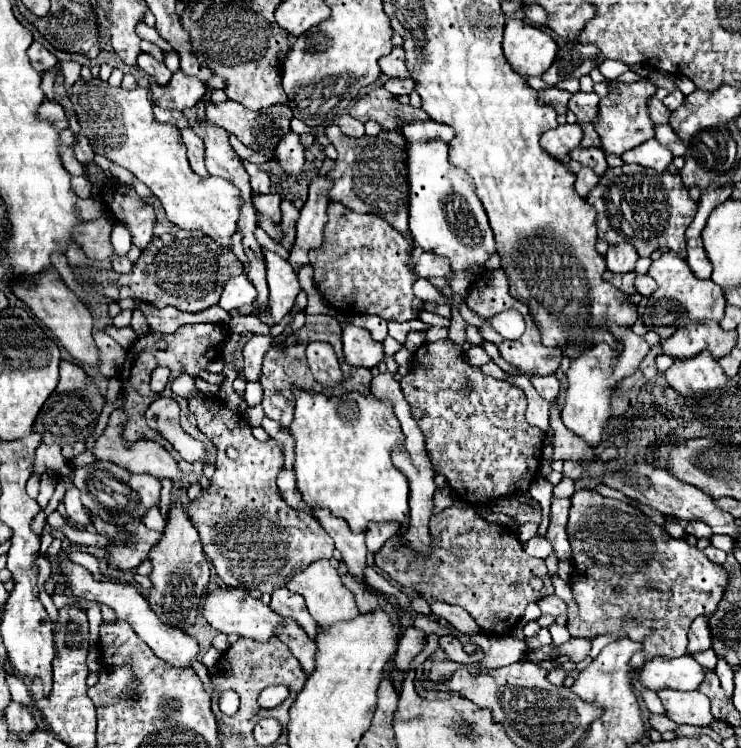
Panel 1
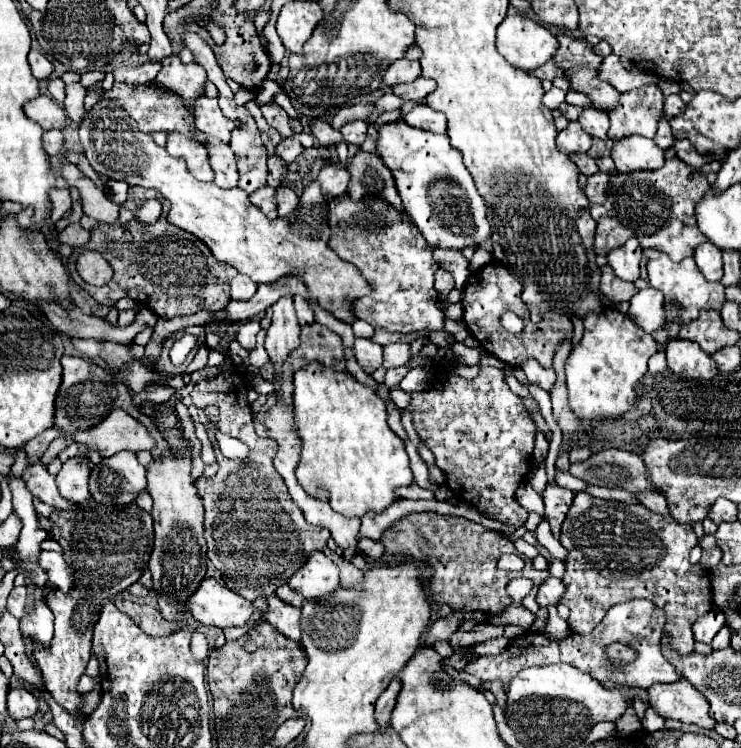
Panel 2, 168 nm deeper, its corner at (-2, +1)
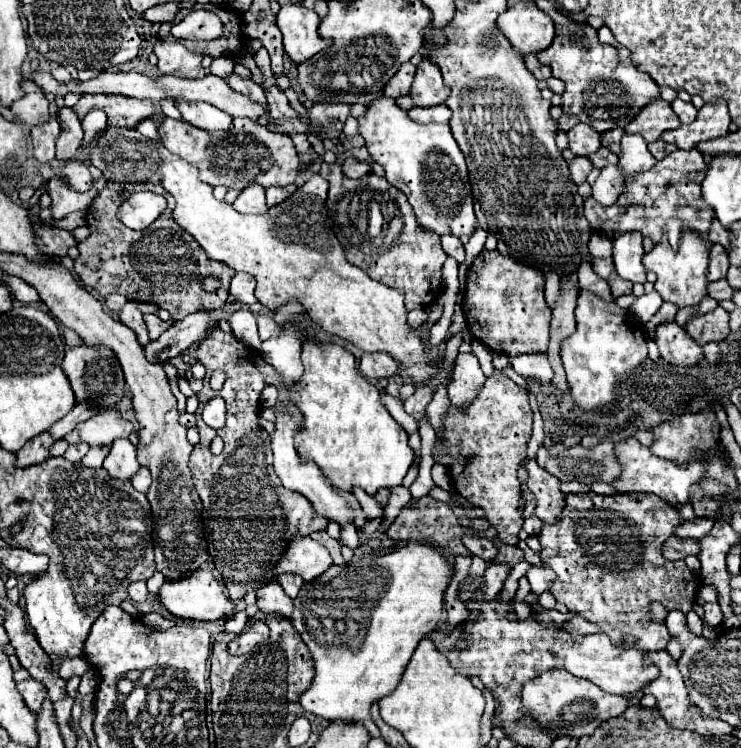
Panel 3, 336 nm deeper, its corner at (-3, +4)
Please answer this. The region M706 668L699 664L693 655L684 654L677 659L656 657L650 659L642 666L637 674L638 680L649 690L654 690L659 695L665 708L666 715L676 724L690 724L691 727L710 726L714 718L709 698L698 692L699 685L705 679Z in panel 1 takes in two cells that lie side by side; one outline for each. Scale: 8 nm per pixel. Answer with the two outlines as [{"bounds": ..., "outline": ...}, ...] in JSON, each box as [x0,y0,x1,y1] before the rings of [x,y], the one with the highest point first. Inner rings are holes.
[{"bounds":[638,654,706,691],"outline":[[[684,654],[677,659],[656,657],[642,666],[638,680],[649,690],[664,689],[694,691],[705,679],[706,668],[693,655]]]},{"bounds":[657,689,714,727],"outline":[[[664,689],[657,692],[666,715],[676,724],[690,724],[691,727],[710,726],[714,718],[709,698],[694,691]]]}]

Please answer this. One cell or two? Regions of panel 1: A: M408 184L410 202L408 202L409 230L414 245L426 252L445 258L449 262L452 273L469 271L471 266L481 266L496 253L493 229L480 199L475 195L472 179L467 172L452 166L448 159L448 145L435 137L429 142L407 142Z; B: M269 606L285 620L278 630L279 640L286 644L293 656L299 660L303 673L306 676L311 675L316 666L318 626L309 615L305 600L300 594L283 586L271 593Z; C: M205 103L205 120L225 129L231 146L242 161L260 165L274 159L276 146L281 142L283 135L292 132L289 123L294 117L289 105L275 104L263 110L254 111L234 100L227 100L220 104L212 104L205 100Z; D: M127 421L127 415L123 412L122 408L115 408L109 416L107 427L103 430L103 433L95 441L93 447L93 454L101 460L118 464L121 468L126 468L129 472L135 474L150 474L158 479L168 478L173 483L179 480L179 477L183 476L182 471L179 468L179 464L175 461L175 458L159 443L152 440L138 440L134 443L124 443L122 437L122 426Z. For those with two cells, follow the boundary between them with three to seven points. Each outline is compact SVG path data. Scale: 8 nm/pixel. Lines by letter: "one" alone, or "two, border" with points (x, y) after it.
A: one
B: two, border (285, 620), (288, 617), (293, 618), (306, 635), (315, 641)
C: two, border (228, 133), (233, 133), (246, 145), (265, 155), (274, 153)
D: one

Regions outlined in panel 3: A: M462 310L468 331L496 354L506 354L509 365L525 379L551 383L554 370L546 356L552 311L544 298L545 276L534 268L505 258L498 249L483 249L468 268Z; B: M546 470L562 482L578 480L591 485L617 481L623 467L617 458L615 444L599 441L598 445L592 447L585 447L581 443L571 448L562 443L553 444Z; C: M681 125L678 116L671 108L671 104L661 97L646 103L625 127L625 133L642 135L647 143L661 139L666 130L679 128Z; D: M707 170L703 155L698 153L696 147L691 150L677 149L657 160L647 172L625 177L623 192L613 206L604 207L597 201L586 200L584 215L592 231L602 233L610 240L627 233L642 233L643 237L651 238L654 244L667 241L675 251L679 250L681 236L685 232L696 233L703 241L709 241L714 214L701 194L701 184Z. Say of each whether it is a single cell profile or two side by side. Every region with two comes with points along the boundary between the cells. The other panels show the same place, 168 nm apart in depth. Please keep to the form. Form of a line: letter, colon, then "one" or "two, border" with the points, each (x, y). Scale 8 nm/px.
A: two, border (545, 353), (520, 353), (509, 357)
B: one
C: one
D: one

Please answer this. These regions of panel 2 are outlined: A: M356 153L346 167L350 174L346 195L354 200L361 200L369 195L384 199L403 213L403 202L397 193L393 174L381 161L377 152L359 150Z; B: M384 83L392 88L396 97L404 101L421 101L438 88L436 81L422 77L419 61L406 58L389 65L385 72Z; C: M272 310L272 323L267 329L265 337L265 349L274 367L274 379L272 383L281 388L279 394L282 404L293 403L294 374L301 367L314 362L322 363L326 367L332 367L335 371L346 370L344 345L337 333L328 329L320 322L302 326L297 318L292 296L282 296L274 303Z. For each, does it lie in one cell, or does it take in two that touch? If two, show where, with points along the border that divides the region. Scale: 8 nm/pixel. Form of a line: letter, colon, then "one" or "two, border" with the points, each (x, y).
A: one
B: two, border (421, 76), (419, 75), (409, 82), (395, 84), (391, 87)
C: two, border (302, 326), (299, 335), (300, 342), (288, 355), (282, 365), (280, 374), (274, 379)

